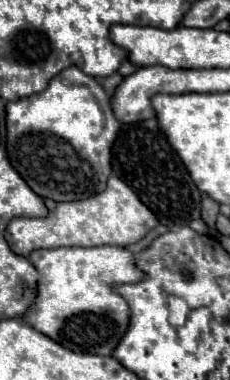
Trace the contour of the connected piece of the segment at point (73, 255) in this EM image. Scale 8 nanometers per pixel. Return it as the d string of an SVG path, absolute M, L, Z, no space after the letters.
M59 247L59 249L37 249L29 253L29 261L39 273L37 279L37 297L33 305L21 317L25 325L31 325L35 331L47 335L55 343L71 349L75 353L95 353L111 355L117 347L121 335L129 325L129 307L115 293L115 287L121 283L137 283L145 275L135 265L135 257L125 247Z

